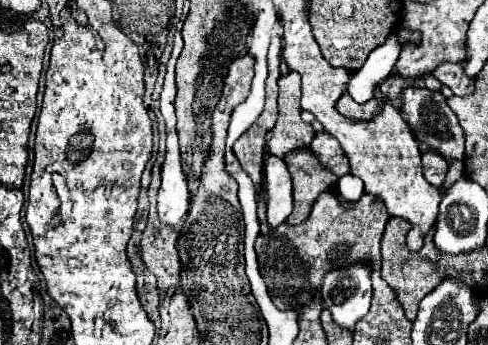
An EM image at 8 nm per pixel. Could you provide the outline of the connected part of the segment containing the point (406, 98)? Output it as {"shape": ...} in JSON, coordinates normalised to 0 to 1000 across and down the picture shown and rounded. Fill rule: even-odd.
{"shape":[[[832,252],[816,275],[820,293],[820,322],[840,362],[848,397],[877,420],[885,438],[902,443],[918,472],[926,467],[951,467],[951,386],[939,357],[934,328],[918,310],[914,281],[902,264],[881,264],[869,252]]]}

